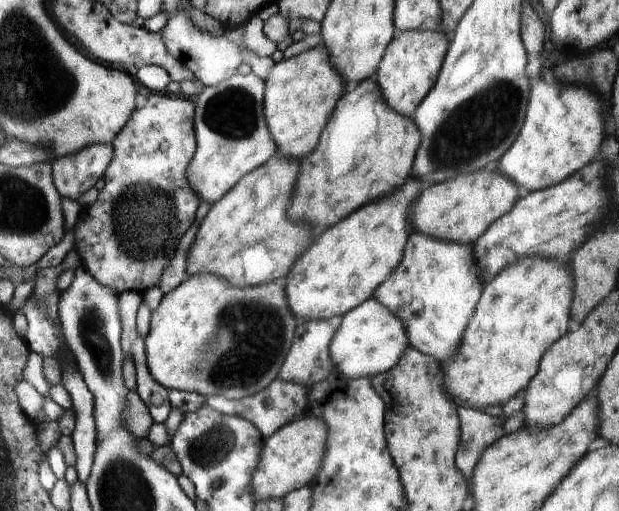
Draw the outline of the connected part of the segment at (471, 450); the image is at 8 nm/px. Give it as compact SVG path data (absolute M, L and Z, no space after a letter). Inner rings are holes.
M458 406L457 415L461 418L461 447L456 453L456 466L470 485L483 450L504 435L519 431L525 425L524 413L521 411L515 417L501 419L501 416L495 417L485 411Z

